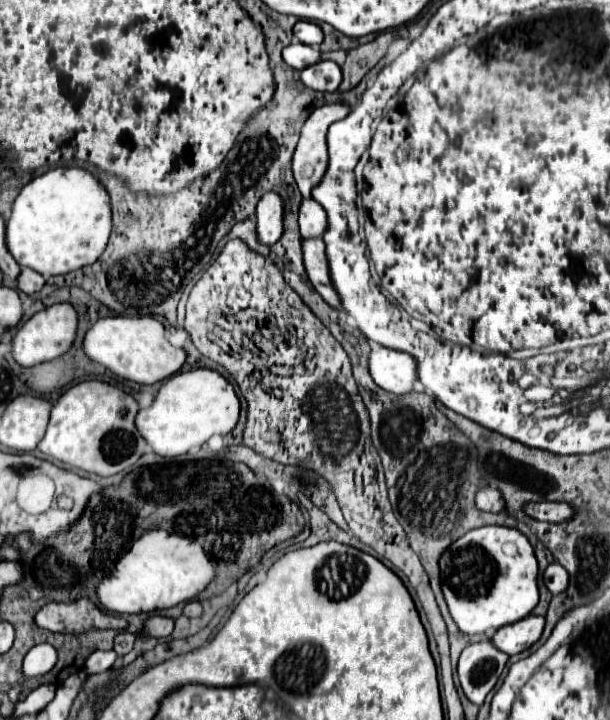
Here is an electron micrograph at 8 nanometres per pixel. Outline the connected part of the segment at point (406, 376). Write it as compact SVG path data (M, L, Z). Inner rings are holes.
M383 346L371 348L369 374L379 388L395 394L411 392L413 382L417 380L415 360L405 352Z

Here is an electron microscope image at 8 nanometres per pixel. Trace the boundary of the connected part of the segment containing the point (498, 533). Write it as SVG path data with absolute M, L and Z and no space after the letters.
M483 526L463 534L455 540L439 558L441 590L451 612L453 622L463 634L485 634L487 630L499 630L511 622L519 622L531 614L539 602L537 590L537 558L529 540L515 528L505 526Z

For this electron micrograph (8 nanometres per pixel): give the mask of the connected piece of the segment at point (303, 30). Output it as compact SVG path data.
M299 20L293 28L293 34L299 42L303 44L309 44L309 46L315 46L315 44L321 44L323 42L323 32L321 28L315 24L315 22L307 22L307 20Z

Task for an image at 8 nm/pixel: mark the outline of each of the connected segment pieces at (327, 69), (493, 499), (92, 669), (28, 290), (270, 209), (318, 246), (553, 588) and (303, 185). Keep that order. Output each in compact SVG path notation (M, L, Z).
M321 60L313 66L307 66L301 70L301 82L311 88L311 90L319 90L319 92L335 92L341 84L343 76L341 70L335 62L331 60Z
M483 486L477 490L475 504L479 510L485 510L485 512L501 512L503 510L503 498L491 486Z
M113 650L111 652L93 652L85 662L84 671L88 675L107 672L113 668L115 660L117 660L117 654Z
M23 270L19 276L19 282L17 282L17 288L25 294L35 294L43 288L43 284L45 284L45 280L41 274L37 274L33 270Z
M267 192L257 204L257 238L273 246L283 234L283 202L275 192Z
M307 238L303 240L303 266L313 288L327 300L333 308L339 308L339 296L335 294L331 280L327 278L327 258L325 258L325 242L323 238Z
M557 562L549 564L549 566L545 568L545 572L543 572L543 582L545 582L545 586L549 588L551 594L563 592L563 590L567 588L567 580L569 580L567 570L565 570L561 564L557 564Z
M325 104L315 108L301 128L301 136L291 160L295 182L303 198L311 196L311 188L321 180L327 168L327 128L349 114L347 104Z

